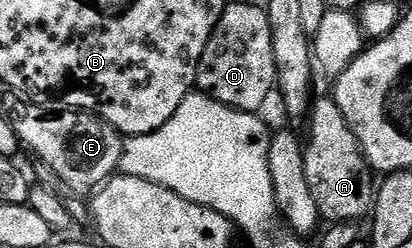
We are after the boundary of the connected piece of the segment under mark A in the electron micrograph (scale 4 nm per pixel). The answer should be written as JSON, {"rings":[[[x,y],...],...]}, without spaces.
{"rings":[[[333,97],[313,100],[308,124],[310,140],[304,143],[304,177],[308,180],[308,190],[316,201],[319,216],[327,224],[362,221],[371,214],[376,198],[376,179],[370,162],[362,154],[362,147],[356,141],[344,113],[336,105]]]}

